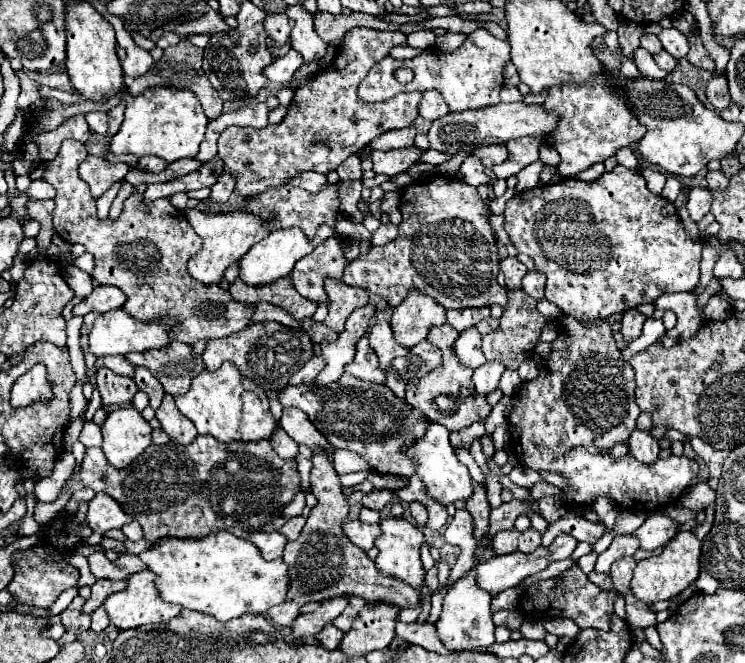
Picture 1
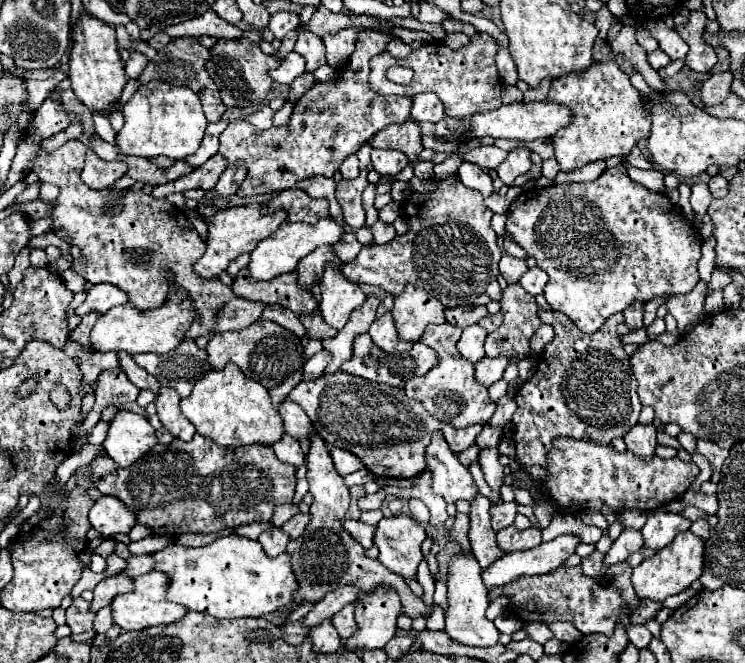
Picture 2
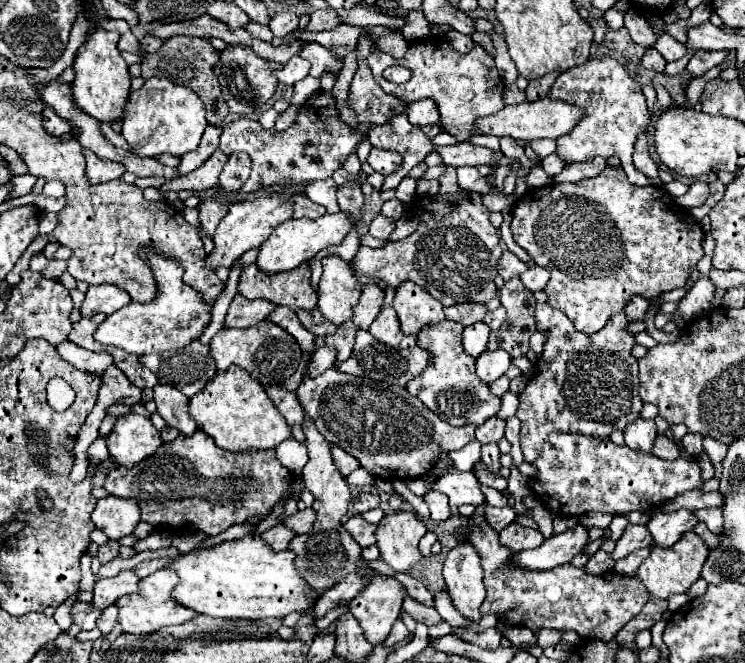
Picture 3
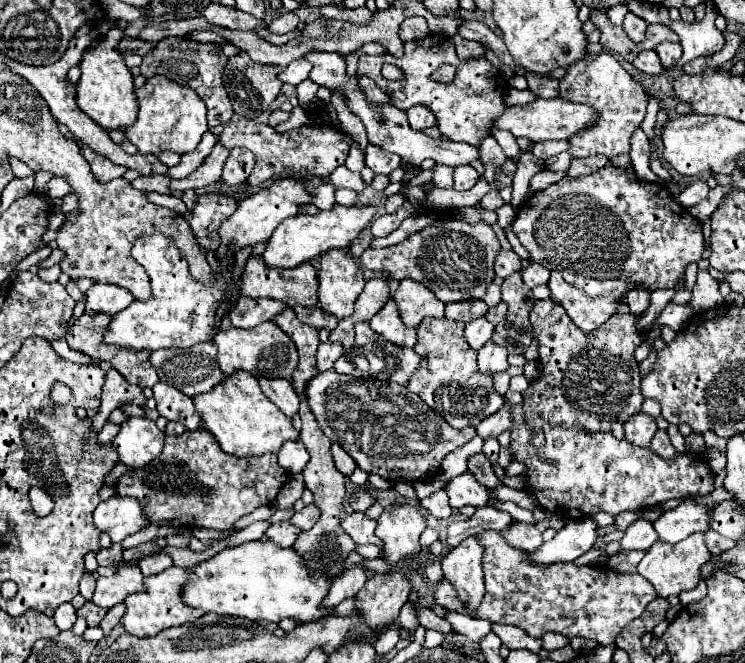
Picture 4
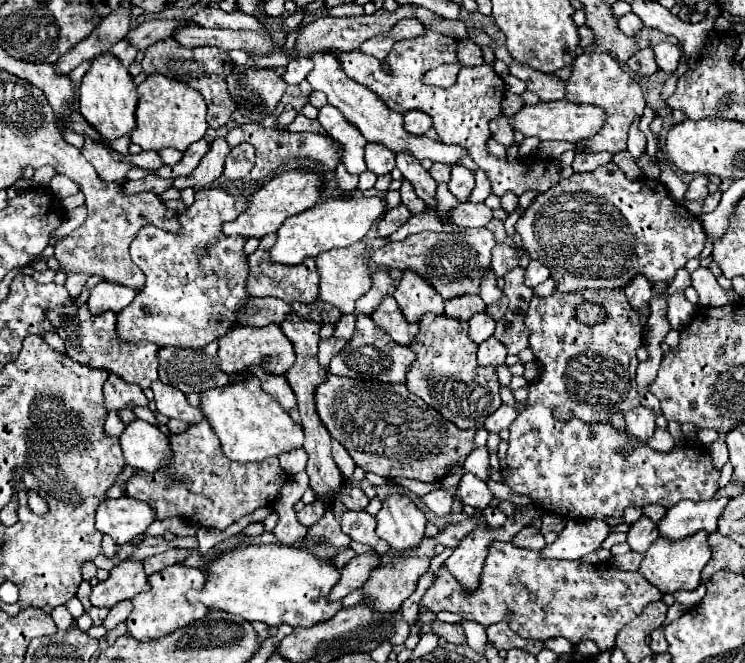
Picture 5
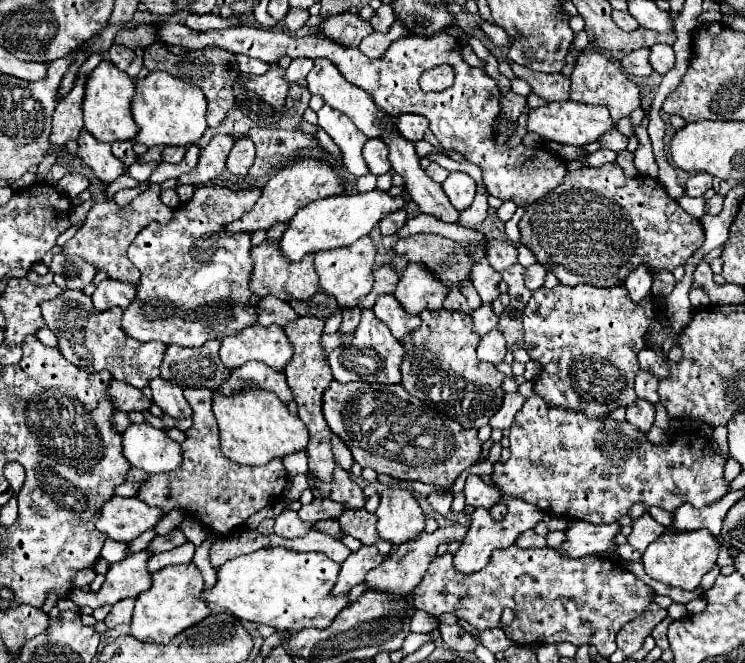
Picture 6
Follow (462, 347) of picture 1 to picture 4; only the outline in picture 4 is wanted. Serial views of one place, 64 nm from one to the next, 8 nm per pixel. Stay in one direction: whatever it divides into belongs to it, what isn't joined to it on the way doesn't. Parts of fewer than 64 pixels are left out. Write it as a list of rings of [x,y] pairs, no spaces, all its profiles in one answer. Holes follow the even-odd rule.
[[[478,318],[478,320],[474,320],[474,322],[470,322],[470,324],[466,326],[464,336],[466,336],[468,346],[478,352],[478,350],[490,340],[492,332],[494,332],[494,326],[492,326],[486,318]]]

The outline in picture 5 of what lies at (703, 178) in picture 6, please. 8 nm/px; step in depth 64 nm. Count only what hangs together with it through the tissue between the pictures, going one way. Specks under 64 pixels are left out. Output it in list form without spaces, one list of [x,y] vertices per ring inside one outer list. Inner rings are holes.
[[[696,176],[688,184],[688,192],[684,194],[684,200],[704,200],[708,196],[708,178],[706,176]]]

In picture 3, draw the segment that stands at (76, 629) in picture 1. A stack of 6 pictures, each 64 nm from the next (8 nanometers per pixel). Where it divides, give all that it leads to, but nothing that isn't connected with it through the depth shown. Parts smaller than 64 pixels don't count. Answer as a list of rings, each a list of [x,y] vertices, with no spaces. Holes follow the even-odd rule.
[[[76,601],[74,606],[72,606],[72,622],[78,624],[82,630],[92,630],[92,628],[95,628],[96,620],[100,614],[101,611],[94,609],[91,603]]]

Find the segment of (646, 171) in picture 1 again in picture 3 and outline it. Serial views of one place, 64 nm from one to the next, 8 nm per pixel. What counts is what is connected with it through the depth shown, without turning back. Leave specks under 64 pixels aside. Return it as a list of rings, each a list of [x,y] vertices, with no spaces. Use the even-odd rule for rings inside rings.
[[[610,56],[590,58],[586,64],[566,70],[556,78],[548,96],[554,100],[574,104],[584,110],[580,124],[576,124],[576,128],[566,136],[556,138],[556,154],[562,158],[564,164],[588,162],[596,156],[602,158],[618,156],[630,183],[637,186],[654,185],[632,164],[634,144],[638,136],[648,130],[652,118],[646,108],[646,100],[640,90],[640,84],[628,76],[628,72],[622,68],[622,64],[616,58]]]

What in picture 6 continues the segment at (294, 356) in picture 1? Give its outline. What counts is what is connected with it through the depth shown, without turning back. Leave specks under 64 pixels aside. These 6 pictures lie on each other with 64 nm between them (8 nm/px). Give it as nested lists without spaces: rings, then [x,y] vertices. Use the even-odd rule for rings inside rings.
[[[254,324],[236,336],[222,338],[220,360],[228,370],[240,368],[250,360],[258,360],[276,372],[284,372],[286,364],[292,360],[292,344],[280,326],[272,324],[264,328]]]

